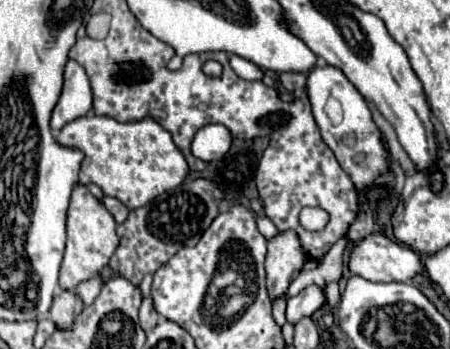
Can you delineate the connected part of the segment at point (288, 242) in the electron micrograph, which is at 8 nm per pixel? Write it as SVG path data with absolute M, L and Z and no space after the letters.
M279 233L269 241L267 249L267 293L269 299L275 301L287 293L289 283L299 275L303 269L305 257L301 253L301 243L295 233Z

